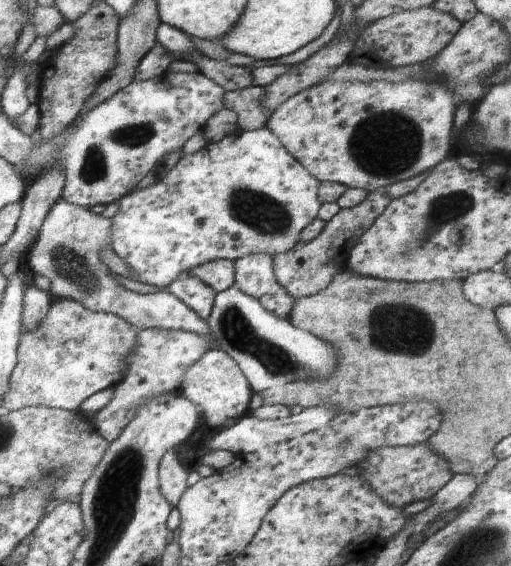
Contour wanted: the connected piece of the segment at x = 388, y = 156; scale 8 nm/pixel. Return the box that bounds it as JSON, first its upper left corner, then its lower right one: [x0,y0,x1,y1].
[268,79,457,191]

